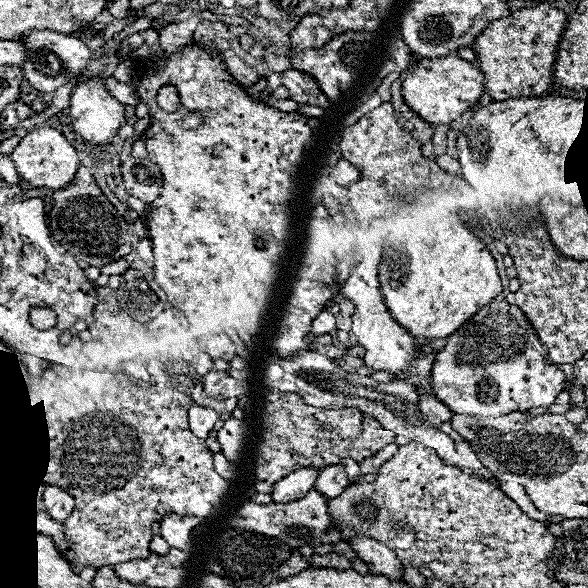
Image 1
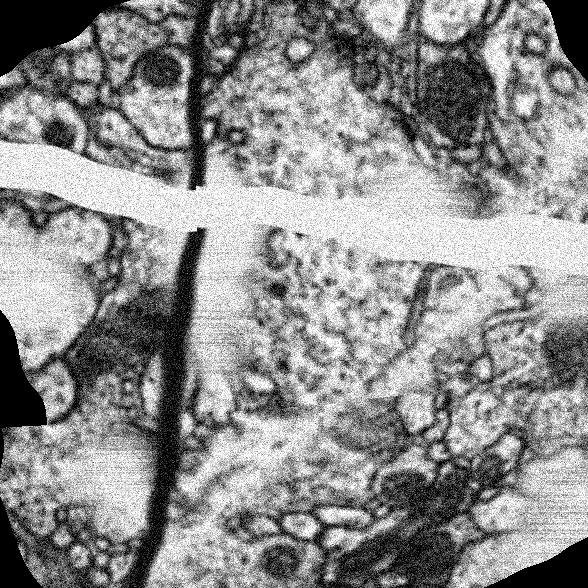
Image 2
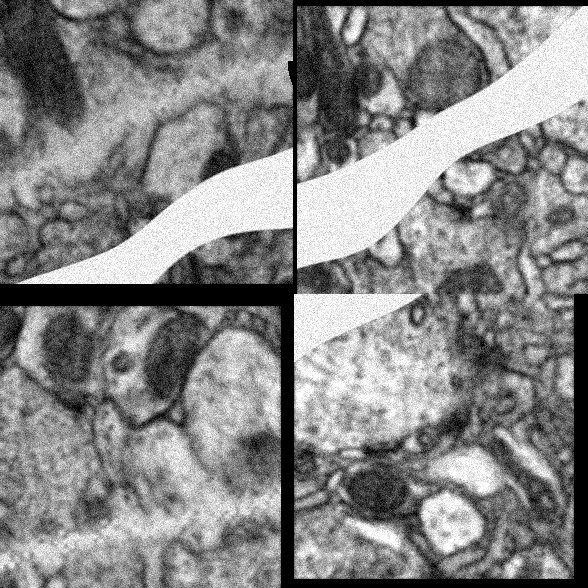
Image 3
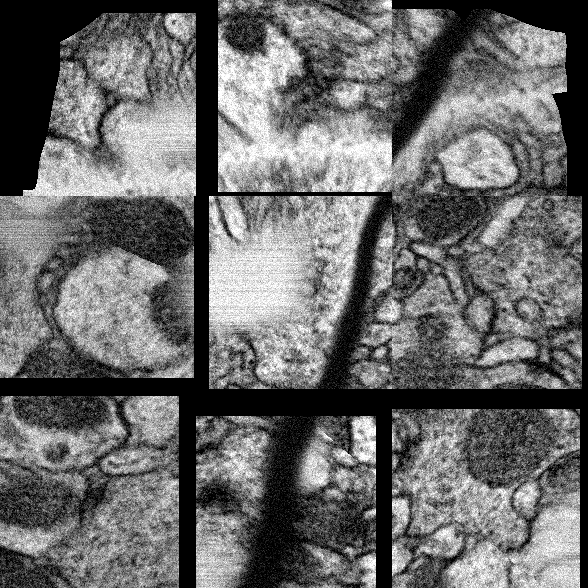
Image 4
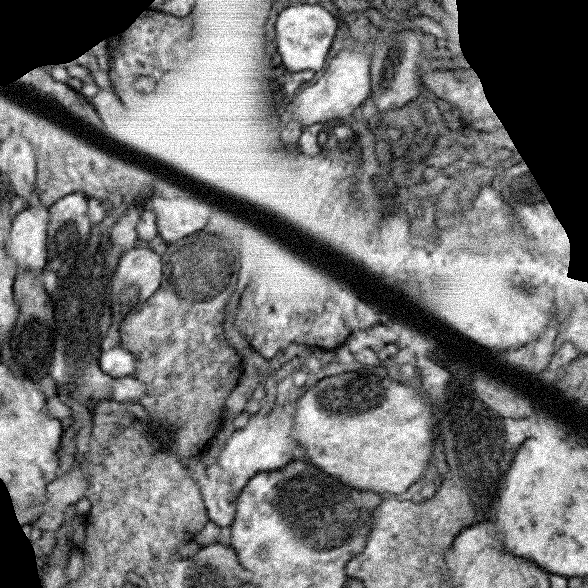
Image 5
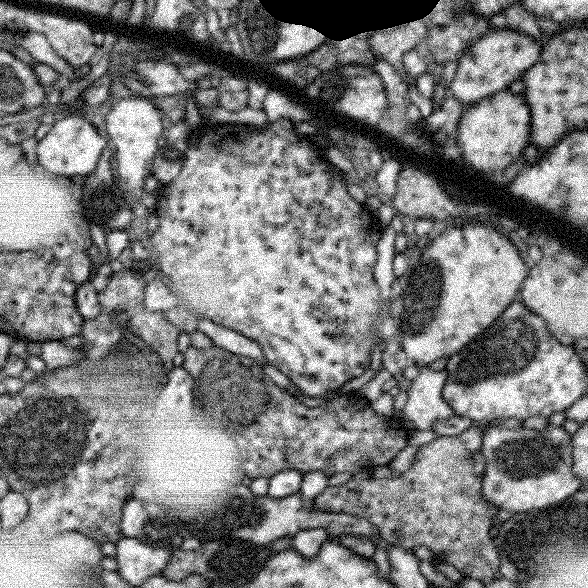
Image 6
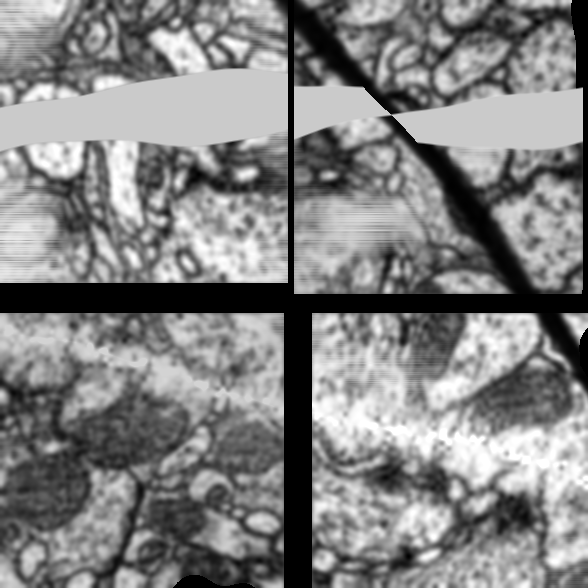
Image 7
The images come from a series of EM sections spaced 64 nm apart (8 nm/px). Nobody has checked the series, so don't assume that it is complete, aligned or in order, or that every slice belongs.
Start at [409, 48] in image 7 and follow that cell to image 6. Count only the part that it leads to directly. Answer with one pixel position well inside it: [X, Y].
[412, 62]

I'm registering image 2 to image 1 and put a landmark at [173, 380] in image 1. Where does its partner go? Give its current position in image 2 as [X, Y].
[456, 345]

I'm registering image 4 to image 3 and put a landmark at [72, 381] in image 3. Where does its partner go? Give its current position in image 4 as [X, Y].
[70, 497]

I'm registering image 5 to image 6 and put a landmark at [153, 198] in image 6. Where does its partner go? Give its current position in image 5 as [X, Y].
[282, 145]

